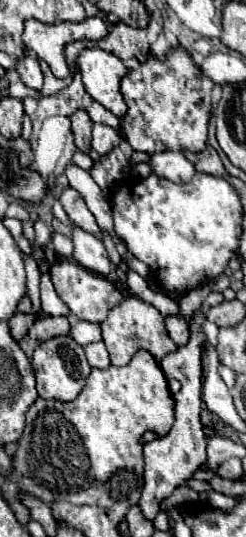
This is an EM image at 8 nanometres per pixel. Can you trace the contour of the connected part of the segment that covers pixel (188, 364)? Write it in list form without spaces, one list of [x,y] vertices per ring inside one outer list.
[[[210,293],[203,301],[200,311],[194,314],[189,321],[190,338],[186,347],[178,347],[174,353],[168,353],[162,361],[160,367],[166,377],[174,377],[182,383],[180,393],[174,395],[176,401],[176,421],[172,429],[168,431],[166,437],[156,439],[152,443],[144,445],[144,489],[142,489],[142,499],[138,503],[142,515],[148,521],[154,521],[154,517],[160,511],[160,503],[172,495],[176,487],[180,487],[184,481],[188,481],[194,471],[198,471],[206,463],[206,437],[202,433],[202,423],[200,423],[200,411],[202,411],[202,343],[207,339],[202,333],[201,325],[204,321],[208,309],[212,305],[218,305],[224,301],[220,293]]]

